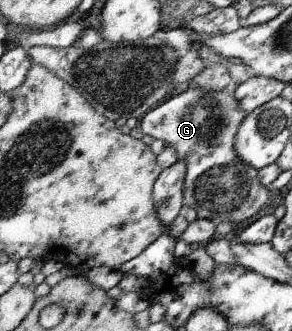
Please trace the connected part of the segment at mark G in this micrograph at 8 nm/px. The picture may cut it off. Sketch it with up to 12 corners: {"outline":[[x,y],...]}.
{"outline":[[190,86],[139,121],[185,161],[184,205],[235,226],[271,199],[234,151],[247,114]]}

